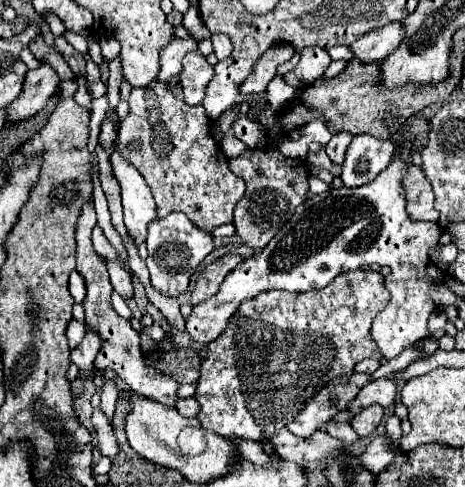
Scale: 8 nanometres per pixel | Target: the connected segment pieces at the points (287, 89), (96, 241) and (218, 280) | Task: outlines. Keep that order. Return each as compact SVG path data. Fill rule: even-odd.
M281 75L273 77L273 81L267 87L267 99L275 111L281 111L281 107L285 107L295 99L295 95L297 95L297 89L287 85Z
M99 225L93 229L93 247L95 247L97 253L101 253L101 257L105 261L109 261L109 257L113 259L113 255L117 255L117 251L111 247L111 243L107 241L107 237L105 237L105 233Z
M227 253L219 259L215 259L197 279L197 285L193 289L193 297L191 297L191 305L203 303L205 299L213 297L219 291L219 285L223 283L225 275L231 273L245 257L239 253Z

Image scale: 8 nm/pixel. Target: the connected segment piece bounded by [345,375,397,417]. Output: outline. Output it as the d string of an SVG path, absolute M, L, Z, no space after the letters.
M387 375L387 377L381 377L377 381L371 381L369 385L365 385L365 389L361 389L361 393L345 409L351 413L351 417L355 417L361 409L365 409L367 405L373 405L373 403L377 403L381 407L393 405L395 395L397 395L397 385L393 381L393 375Z

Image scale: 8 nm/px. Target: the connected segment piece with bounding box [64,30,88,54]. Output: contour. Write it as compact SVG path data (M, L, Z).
M66 30L64 37L79 53L84 54L88 51L87 36Z

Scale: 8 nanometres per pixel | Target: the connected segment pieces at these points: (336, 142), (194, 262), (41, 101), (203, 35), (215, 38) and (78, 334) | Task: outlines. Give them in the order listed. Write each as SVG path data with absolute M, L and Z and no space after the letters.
M345 131L331 137L331 141L329 141L329 157L331 157L333 163L343 163L345 161L345 151L347 151L347 145L351 143L351 139L353 139L353 135L345 133Z
M171 213L163 219L155 219L149 225L149 235L147 235L147 267L151 273L151 285L159 293L167 297L179 297L181 293L187 291L189 279L199 267L199 263L213 251L213 239L211 233L197 229L185 213Z
M41 65L39 69L27 71L23 93L7 107L7 121L15 123L39 113L49 97L57 91L59 75L51 65Z
M189 7L189 11L183 15L183 25L189 29L189 33L193 35L195 41L201 41L201 39L207 39L211 33L209 29L203 25L201 17L199 17L199 11L197 7Z
M213 33L211 35L211 41L213 41L213 49L215 49L215 55L217 59L225 59L229 53L231 53L231 41L227 35L219 35L219 33Z
M75 319L69 323L69 327L67 327L67 339L69 339L69 347L71 347L71 349L75 349L75 347L81 343L85 331L86 328L83 323L77 323Z

